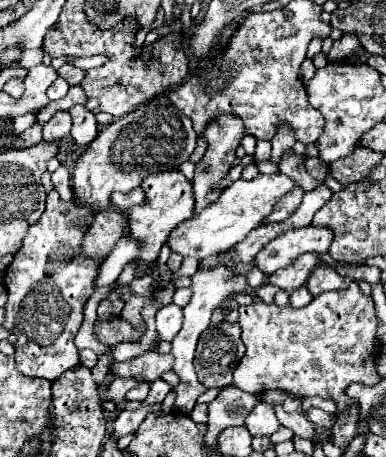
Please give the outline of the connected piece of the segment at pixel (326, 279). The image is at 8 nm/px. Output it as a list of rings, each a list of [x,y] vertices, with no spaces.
[[[323,265],[323,267],[317,267],[317,271],[313,271],[313,275],[309,277],[307,289],[309,289],[309,293],[313,297],[317,297],[317,295],[321,295],[325,291],[345,289],[345,287],[349,287],[349,283],[351,283],[349,277],[343,277],[333,267]]]

